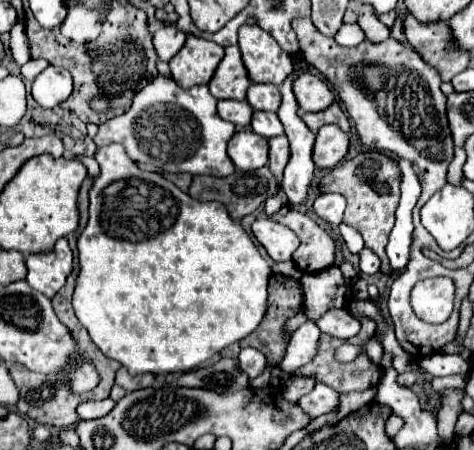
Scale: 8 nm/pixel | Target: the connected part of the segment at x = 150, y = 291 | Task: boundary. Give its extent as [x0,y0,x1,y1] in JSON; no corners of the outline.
[73,144,271,374]

